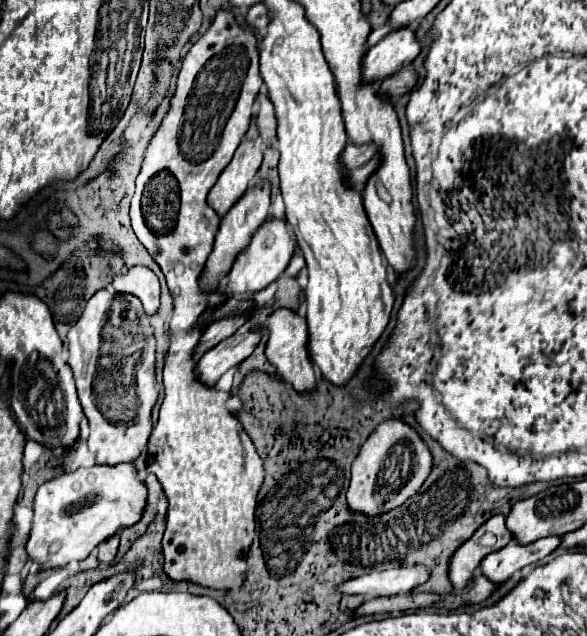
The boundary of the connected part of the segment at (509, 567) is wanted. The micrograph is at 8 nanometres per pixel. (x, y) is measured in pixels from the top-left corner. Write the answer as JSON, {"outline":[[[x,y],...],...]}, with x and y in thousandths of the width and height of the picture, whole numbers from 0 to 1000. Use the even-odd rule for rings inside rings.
{"outline":[[[930,844],[930,847],[917,847],[903,857],[886,857],[886,854],[869,854],[859,863],[835,869],[821,888],[818,898],[821,904],[828,904],[835,914],[862,914],[865,907],[872,907],[879,898],[917,885],[920,879],[927,879],[930,873],[937,873],[951,857],[957,854],[954,844]]]}

